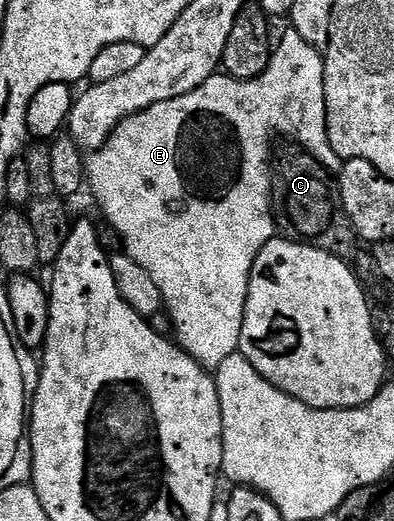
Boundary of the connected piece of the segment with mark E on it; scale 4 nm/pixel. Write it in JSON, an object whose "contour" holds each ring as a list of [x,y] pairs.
{"contour":[[[288,30],[281,38],[280,44],[275,45],[272,61],[268,63],[268,69],[261,76],[253,80],[235,80],[227,74],[217,74],[202,82],[190,94],[182,94],[170,102],[158,102],[150,106],[144,112],[134,114],[126,118],[112,132],[112,136],[96,152],[91,153],[86,160],[86,184],[96,195],[108,224],[120,235],[124,243],[123,251],[150,278],[154,278],[154,286],[162,290],[164,299],[163,311],[168,312],[172,319],[174,339],[183,348],[190,358],[194,358],[203,368],[215,370],[226,362],[226,358],[237,355],[240,346],[240,335],[242,334],[242,318],[246,310],[246,294],[250,286],[250,274],[262,246],[270,242],[277,235],[278,229],[272,218],[272,177],[270,175],[270,152],[268,147],[272,144],[272,132],[281,132],[284,136],[297,136],[299,143],[313,154],[331,153],[332,147],[328,141],[328,127],[326,126],[326,98],[324,97],[324,58],[321,49],[310,46],[302,34]]]}

